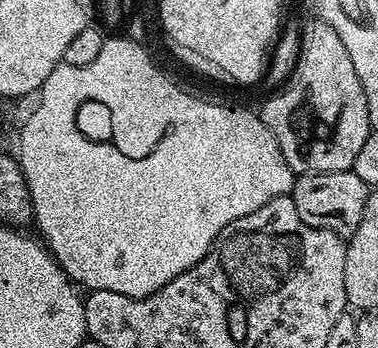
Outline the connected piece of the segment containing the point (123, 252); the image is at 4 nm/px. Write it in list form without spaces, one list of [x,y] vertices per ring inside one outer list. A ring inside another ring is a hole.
[[[110,37],[107,38],[104,49],[100,49],[100,57],[96,57],[96,61],[92,61],[88,65],[59,63],[56,69],[52,69],[52,73],[45,85],[42,86],[41,91],[37,92],[38,104],[35,105],[34,112],[27,117],[26,124],[22,127],[22,136],[18,139],[18,151],[16,150],[16,158],[18,164],[22,166],[30,200],[34,206],[33,222],[36,227],[38,223],[39,233],[37,232],[37,234],[44,240],[50,254],[54,256],[54,260],[59,263],[68,278],[79,288],[86,287],[85,289],[90,291],[124,293],[124,297],[132,297],[133,299],[143,299],[156,293],[164,285],[168,285],[168,281],[172,281],[176,277],[180,277],[180,273],[192,269],[206,256],[208,249],[226,226],[232,221],[240,221],[240,217],[248,217],[248,213],[256,213],[256,209],[268,205],[268,201],[272,201],[276,197],[290,195],[294,190],[296,178],[294,171],[288,165],[288,161],[284,161],[284,153],[280,153],[280,145],[276,145],[276,137],[272,137],[268,125],[264,125],[261,114],[254,112],[253,115],[252,112],[245,111],[245,106],[242,105],[236,109],[220,109],[216,105],[204,105],[202,99],[188,97],[188,93],[184,93],[181,85],[177,82],[174,84],[154,64],[155,56],[149,50],[147,51],[134,39],[113,39]],[[88,95],[92,95],[92,113],[88,111],[88,115],[82,115],[76,111],[76,115],[72,115],[72,109],[78,103],[80,103],[78,107],[82,107]],[[114,117],[120,117],[120,139],[124,139],[120,143],[122,149],[120,149],[118,157],[112,155],[114,167],[106,167],[106,159],[104,161],[90,159],[92,153],[78,153],[76,151],[78,147],[74,147],[74,141],[62,139],[64,133],[58,133],[60,119],[64,119],[68,123],[65,125],[68,127],[68,131],[66,131],[66,137],[68,137],[68,133],[72,131],[72,119],[74,119],[74,125],[88,127],[88,123],[92,119],[96,123],[102,123],[102,121],[110,121]]]

